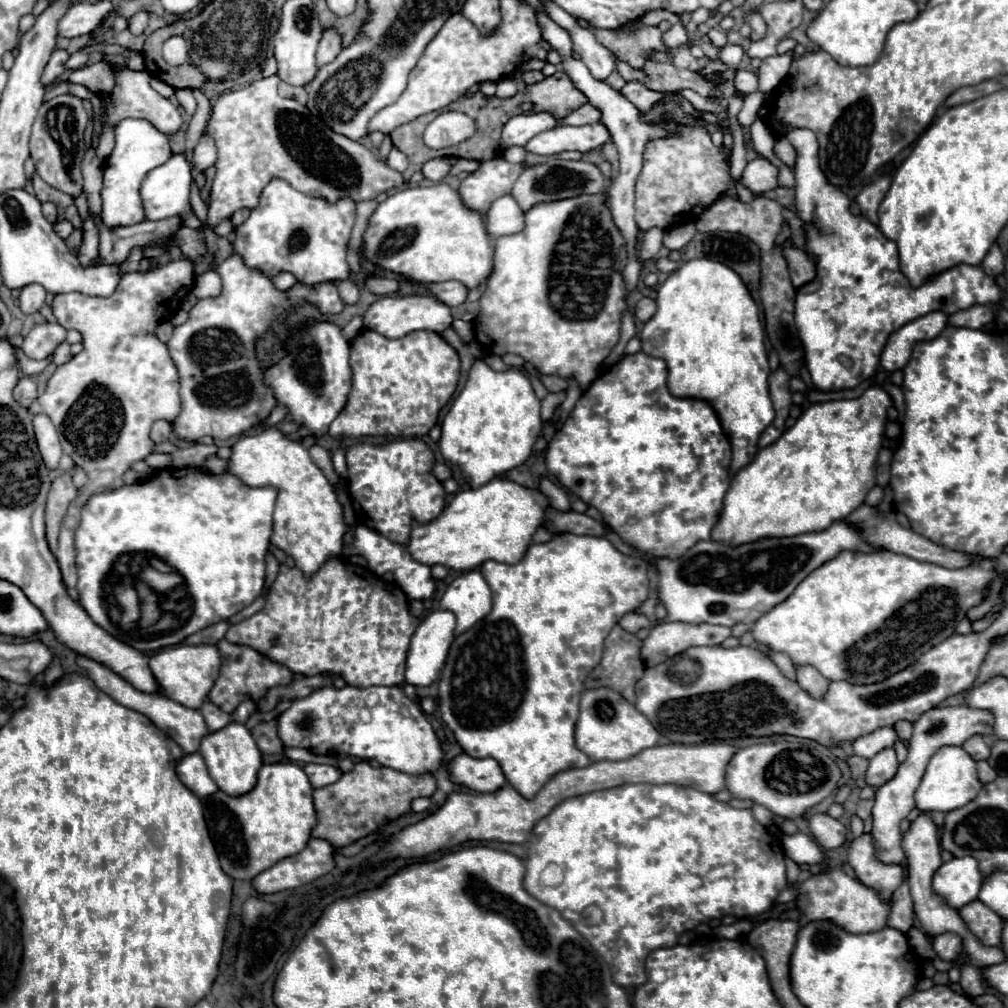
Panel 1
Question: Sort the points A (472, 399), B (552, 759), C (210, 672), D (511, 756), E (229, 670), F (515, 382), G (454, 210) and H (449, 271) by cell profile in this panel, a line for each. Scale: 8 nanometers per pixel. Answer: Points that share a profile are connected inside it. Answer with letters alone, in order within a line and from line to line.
A F
B D
C
E
G H

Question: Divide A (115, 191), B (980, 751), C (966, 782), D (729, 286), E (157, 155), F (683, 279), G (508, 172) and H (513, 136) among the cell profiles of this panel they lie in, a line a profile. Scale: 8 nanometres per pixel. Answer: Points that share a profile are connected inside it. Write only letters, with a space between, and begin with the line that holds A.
A E
B
C
D F
G
H

